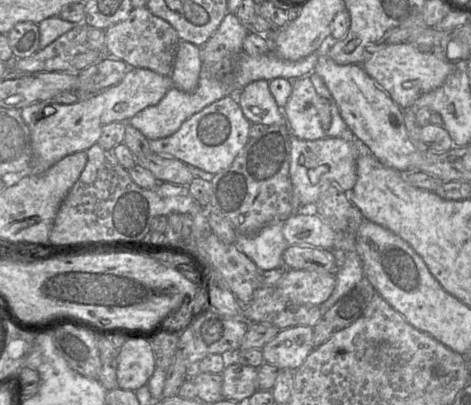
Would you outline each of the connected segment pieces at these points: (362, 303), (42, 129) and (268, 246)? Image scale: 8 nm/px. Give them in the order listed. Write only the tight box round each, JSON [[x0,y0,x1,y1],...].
[[313,276,376,349],[20,68,172,174],[235,221,290,271]]

